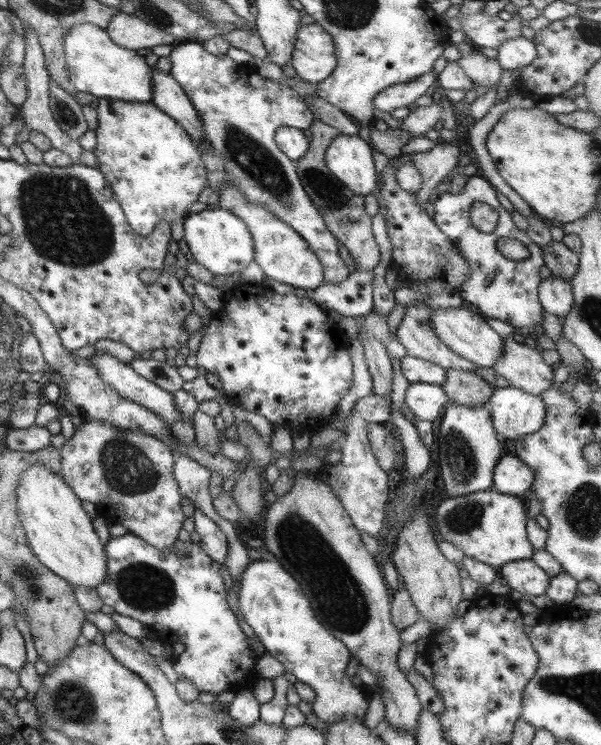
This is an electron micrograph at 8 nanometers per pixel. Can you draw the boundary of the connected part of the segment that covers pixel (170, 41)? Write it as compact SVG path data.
M124 12L112 16L105 31L114 44L127 50L152 50L158 45L173 45L178 42L174 36L162 32L137 16Z

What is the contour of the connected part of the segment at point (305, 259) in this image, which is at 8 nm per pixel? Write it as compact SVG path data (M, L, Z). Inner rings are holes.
M230 184L222 186L218 194L221 207L231 210L236 216L242 218L251 232L255 252L253 260L263 268L266 277L303 290L314 290L325 282L320 259L294 228L281 221L267 208L247 201L244 193L238 192L236 186Z

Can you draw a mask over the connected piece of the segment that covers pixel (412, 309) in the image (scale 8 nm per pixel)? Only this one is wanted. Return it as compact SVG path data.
M426 303L406 306L406 314L396 330L396 340L403 344L406 354L414 358L433 362L448 369L476 370L476 365L452 352L434 334L429 323L432 308Z

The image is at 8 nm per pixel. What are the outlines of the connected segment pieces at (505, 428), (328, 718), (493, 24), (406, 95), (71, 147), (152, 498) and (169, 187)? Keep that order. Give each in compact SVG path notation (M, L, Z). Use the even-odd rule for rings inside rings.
M514 386L498 387L486 405L494 429L503 441L532 434L541 430L546 422L546 406L541 396Z
M252 560L241 578L238 595L241 613L266 652L282 663L286 673L294 674L298 681L308 684L316 692L312 708L318 720L332 724L345 716L355 716L359 722L364 722L370 697L362 686L354 685L346 675L352 654L316 620L298 582L274 560Z
M480 12L460 19L464 36L471 38L470 44L477 50L498 50L507 40L522 36L523 24L518 18L504 21L498 15L490 16Z
M433 71L423 74L413 81L389 86L374 96L372 99L373 108L389 113L397 108L406 108L416 98L431 93L437 79L438 75Z
M25 26L24 31L24 36L26 38L26 56L22 67L24 81L27 85L28 96L25 104L21 106L21 110L23 112L23 117L25 118L27 127L31 131L38 131L40 134L47 136L51 140L52 147L68 154L74 163L79 163L78 157L83 149L81 144L77 140L70 138L70 136L68 136L68 134L66 134L60 128L60 126L58 126L58 122L56 122L56 119L53 117L49 105L49 88L51 76L46 68L43 49L40 47L40 43L38 43L38 37L36 37L36 34L34 34L34 31L31 30L31 28Z
M83 420L79 428L74 432L74 435L66 440L63 448L56 453L60 454L62 458L62 471L60 471L60 475L62 476L63 481L70 486L81 501L88 500L88 502L95 504L98 516L105 518L108 523L119 523L122 527L125 527L128 530L128 533L142 538L142 540L145 540L150 546L153 546L158 550L167 550L167 548L171 548L171 546L177 544L177 540L179 540L179 532L183 529L182 523L185 520L185 515L182 511L182 506L180 505L182 495L180 494L179 486L173 473L174 464L176 464L176 454L170 447L163 444L161 440L140 433L139 431L122 431L122 429L114 429L114 427L110 427L110 425L98 421Z
M98 98L98 102L98 126L95 130L97 141L93 153L98 160L98 170L105 176L133 232L147 237L163 220L170 225L174 220L184 220L189 215L190 206L208 187L207 168L200 148L180 123L162 112L152 101L126 102L114 98Z

